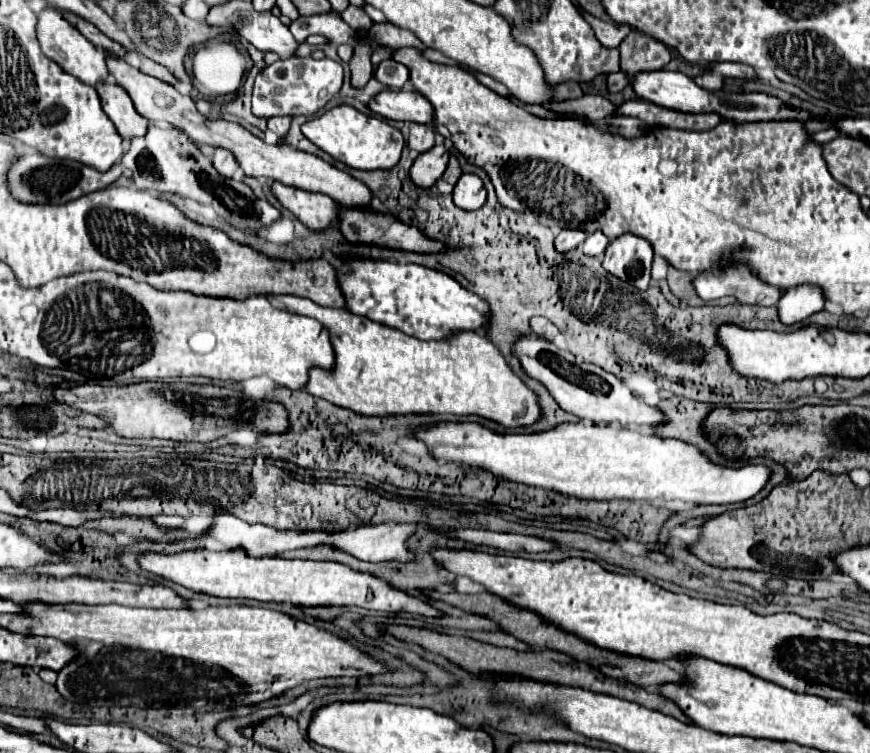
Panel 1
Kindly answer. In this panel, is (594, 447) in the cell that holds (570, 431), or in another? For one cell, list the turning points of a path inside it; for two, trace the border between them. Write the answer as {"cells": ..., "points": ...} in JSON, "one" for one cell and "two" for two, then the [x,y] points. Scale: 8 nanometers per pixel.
{"cells":"one","points":[[581,442]]}

